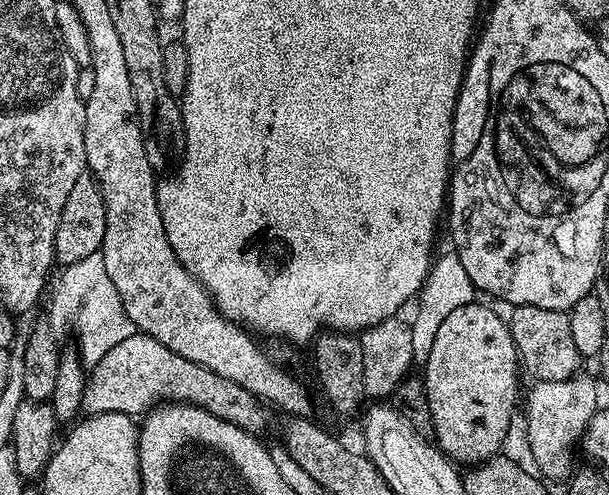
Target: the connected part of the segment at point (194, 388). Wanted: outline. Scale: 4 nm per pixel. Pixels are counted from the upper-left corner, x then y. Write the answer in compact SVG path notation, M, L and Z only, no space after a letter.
M142 333L125 337L125 341L121 341L121 345L113 345L113 349L109 349L109 353L105 353L105 357L101 357L101 361L97 361L97 365L90 368L84 385L82 410L87 415L121 413L139 417L164 401L192 403L195 407L200 407L221 417L221 421L229 421L229 425L237 425L237 429L247 431L250 435L258 436L263 433L259 431L263 431L267 427L268 408L257 396L249 393L249 389L241 389L241 385L237 385L237 381L229 381L229 377L221 377L219 374L213 373L213 369L205 369L205 365L197 365L193 361L185 361L185 357L177 357L177 353L173 353L173 349L165 349L165 345L161 345L161 341L157 341L152 335Z

